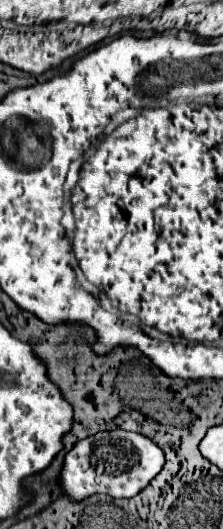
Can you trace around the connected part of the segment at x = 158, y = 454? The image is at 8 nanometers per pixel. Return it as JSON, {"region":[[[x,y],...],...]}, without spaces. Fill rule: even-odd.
{"region":[[[126,430],[98,432],[94,436],[78,440],[74,448],[64,456],[58,486],[62,488],[62,496],[74,502],[82,502],[92,494],[108,494],[112,498],[130,498],[130,496],[136,496],[144,486],[148,486],[148,482],[162,470],[162,466],[164,466],[164,452],[150,438],[136,432],[126,432]]]}

